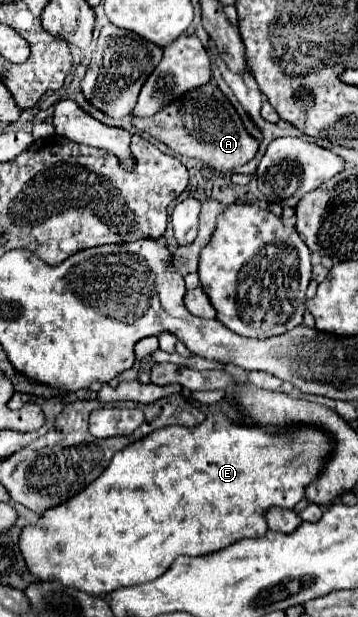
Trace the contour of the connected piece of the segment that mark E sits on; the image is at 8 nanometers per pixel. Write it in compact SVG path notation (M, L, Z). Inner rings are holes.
M213 414L207 416L205 422L201 422L195 428L187 428L187 426L169 426L169 428L159 428L157 432L151 432L149 436L137 440L137 444L129 444L127 448L123 448L121 452L117 452L117 456L113 456L109 468L93 482L89 484L89 488L85 488L85 492L79 492L77 496L73 496L73 500L67 500L65 504L59 504L57 508L49 508L49 512L41 514L39 520L35 524L29 524L21 530L19 534L19 548L21 548L21 556L25 560L27 570L41 582L47 580L57 580L61 584L67 584L69 588L77 588L79 592L85 592L89 596L97 596L97 598L105 598L107 594L111 594L117 588L123 586L135 586L135 584L143 584L143 582L151 582L155 578L159 578L173 562L177 556L205 556L211 554L215 550L227 548L229 544L241 540L241 538L257 538L263 536L267 532L267 522L265 522L265 512L271 506L279 506L279 508L293 508L299 500L303 500L305 496L305 486L315 480L319 476L319 472L323 470L329 454L333 450L333 442L331 438L313 428L313 426L303 426L299 430L295 430L293 434L267 434L261 428L249 428L249 426L237 426L231 424L225 416L221 414Z

